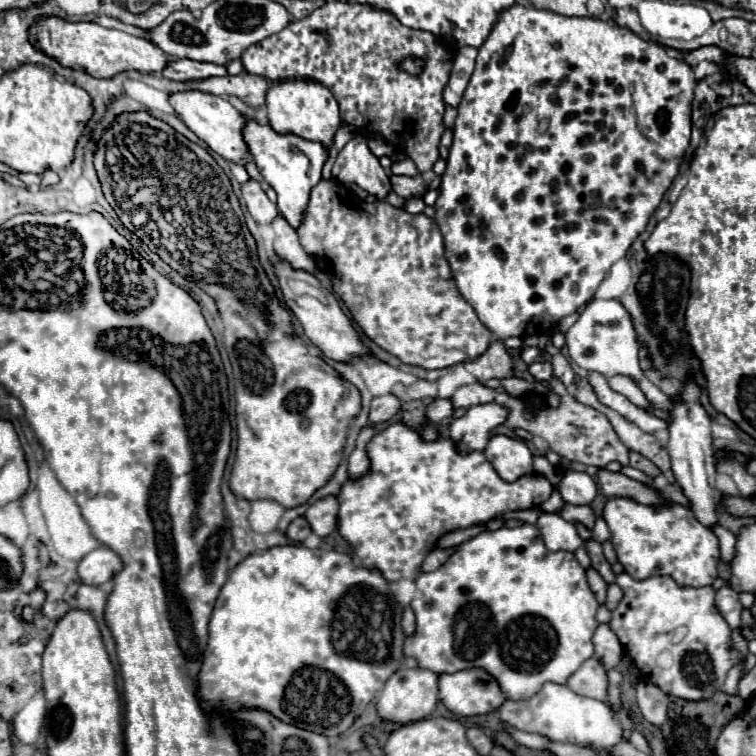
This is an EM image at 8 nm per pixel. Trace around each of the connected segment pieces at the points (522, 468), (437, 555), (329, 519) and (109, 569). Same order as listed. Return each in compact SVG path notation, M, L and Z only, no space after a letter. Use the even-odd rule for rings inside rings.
M494 435L488 439L488 445L482 453L492 463L496 473L506 481L514 481L526 473L532 473L532 453L520 439Z
M454 545L454 547L450 547L450 549L434 549L428 557L426 557L426 561L424 561L424 565L422 565L422 571L434 571L434 569L438 569L440 565L444 565L446 561L448 561L448 557L454 553L458 549L458 545Z
M328 495L324 499L314 501L306 511L306 519L310 521L310 527L316 535L320 535L320 537L330 535L338 525L338 501L336 501L336 497Z
M98 547L80 561L80 579L86 585L102 585L110 581L118 569L122 569L120 557L112 549Z

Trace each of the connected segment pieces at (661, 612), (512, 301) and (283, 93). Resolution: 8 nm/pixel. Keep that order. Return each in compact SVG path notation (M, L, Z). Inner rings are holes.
M628 573L616 577L624 597L612 611L608 627L618 635L620 643L628 649L636 667L646 681L658 685L666 695L682 697L688 701L700 701L712 697L722 689L728 669L736 663L738 651L730 647L730 625L714 607L712 587L680 587L672 577L650 577L644 581L632 579Z
M512 5L498 13L490 35L478 47L474 73L458 105L458 117L452 129L454 143L446 159L440 195L434 205L434 219L442 231L446 259L454 273L458 291L498 339L524 339L526 335L540 335L540 329L542 333L548 333L562 317L576 313L578 307L586 305L594 297L608 269L626 255L634 239L646 229L652 213L672 185L672 179L678 175L684 151L690 145L690 105L694 97L694 85L694 71L690 65L686 65L686 61L670 57L662 45L648 43L626 27L608 25L606 21L592 17L564 17L524 5ZM540 119L550 119L550 127L544 135L536 131Z
M314 79L274 81L266 91L266 109L270 125L274 125L278 133L298 133L308 141L326 141L326 145L332 145L334 133L342 121L338 113L338 103L332 97L330 89Z

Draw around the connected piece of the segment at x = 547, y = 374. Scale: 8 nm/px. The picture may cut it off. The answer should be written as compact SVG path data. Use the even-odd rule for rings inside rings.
M544 361L544 363L532 363L530 365L530 373L538 381L550 381L552 379L552 363L548 363L548 361Z

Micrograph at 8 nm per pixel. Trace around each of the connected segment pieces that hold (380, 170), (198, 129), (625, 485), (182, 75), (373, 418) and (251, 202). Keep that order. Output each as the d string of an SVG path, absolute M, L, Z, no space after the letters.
M362 135L348 141L338 153L332 165L332 177L340 183L356 183L378 199L386 197L390 191L390 177L378 157L368 149Z
M192 89L170 93L170 105L186 123L186 127L194 131L214 153L238 165L244 165L244 161L250 157L250 153L246 153L246 143L242 141L242 113L238 113L238 109L232 107L226 99Z
M598 469L598 485L608 497L632 497L644 505L660 505L666 501L658 495L656 489L650 489L622 473L612 473L608 469Z
M170 59L168 65L160 71L162 77L174 81L188 81L188 79L204 79L214 75L226 75L226 67L206 61L192 61L192 59Z
M384 395L384 397L376 397L372 399L372 407L370 407L370 423L376 425L376 423L384 423L384 421L390 421L396 411L400 409L402 401L396 397L396 395Z
M248 179L246 183L242 183L242 197L244 197L244 203L250 211L250 215L262 223L262 225L270 225L274 219L276 219L276 205L268 199L268 195L264 193L264 189L260 187L260 183L256 179Z

